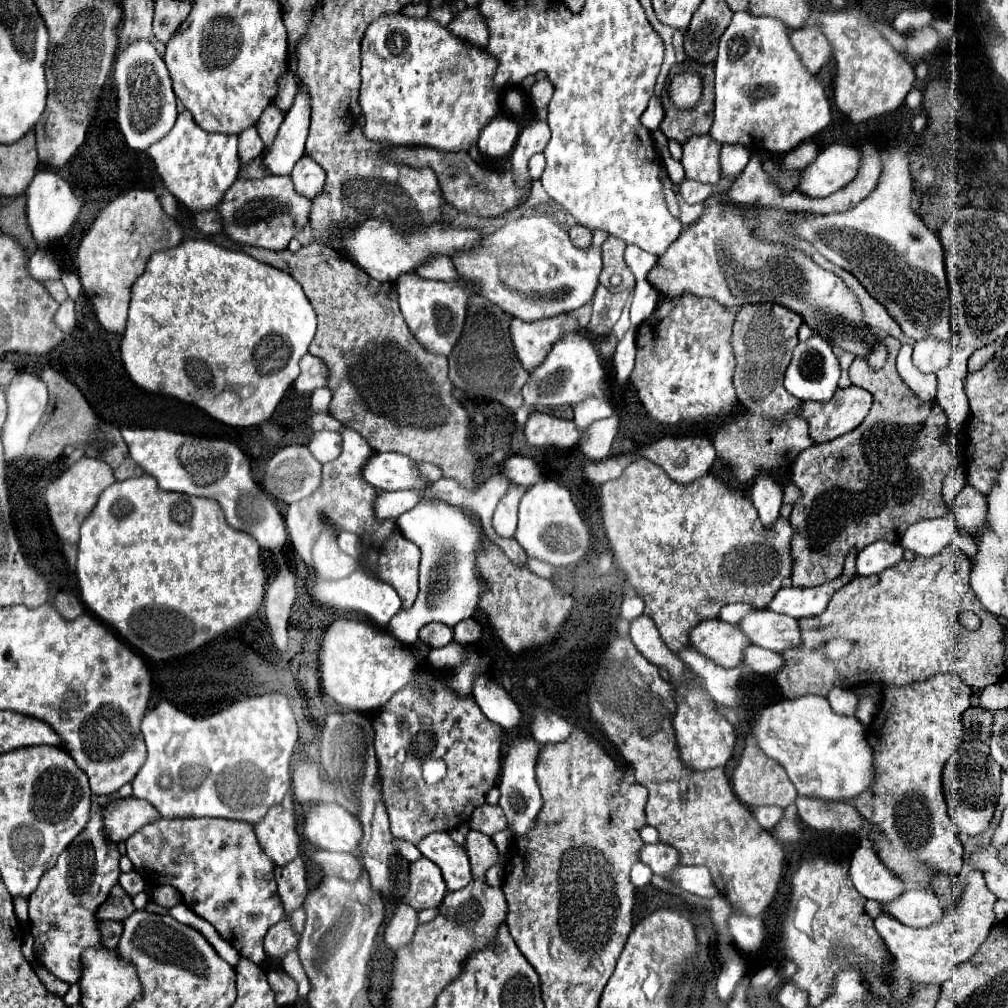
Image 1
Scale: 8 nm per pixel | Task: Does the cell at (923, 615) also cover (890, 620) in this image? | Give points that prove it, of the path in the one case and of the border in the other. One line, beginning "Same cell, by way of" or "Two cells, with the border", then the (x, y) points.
Same cell, by way of (905, 612)

